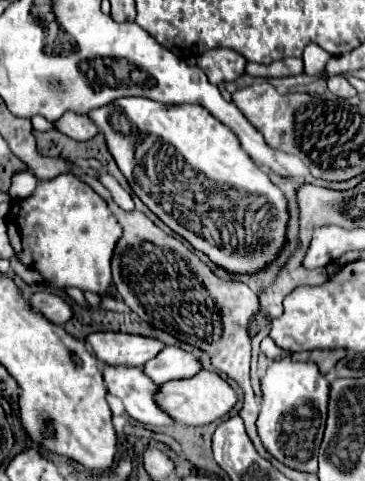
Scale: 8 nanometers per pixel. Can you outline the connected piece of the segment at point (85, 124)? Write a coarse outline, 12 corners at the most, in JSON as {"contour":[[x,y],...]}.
{"contour":[[66,115],[56,125],[64,135],[86,141],[96,129],[82,115]]}

